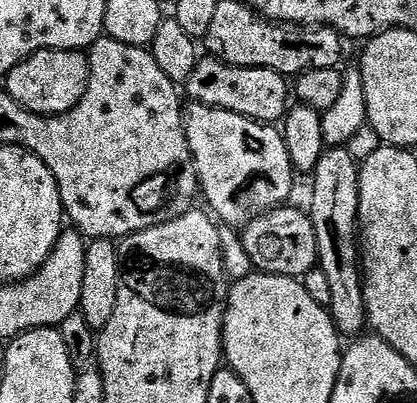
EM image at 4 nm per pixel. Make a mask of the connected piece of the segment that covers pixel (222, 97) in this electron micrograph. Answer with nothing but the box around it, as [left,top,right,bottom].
[185,57,289,125]

